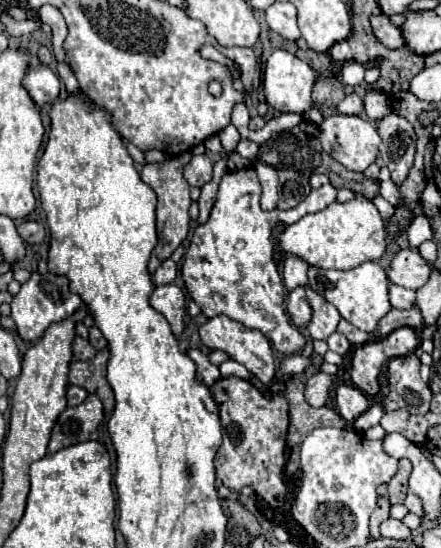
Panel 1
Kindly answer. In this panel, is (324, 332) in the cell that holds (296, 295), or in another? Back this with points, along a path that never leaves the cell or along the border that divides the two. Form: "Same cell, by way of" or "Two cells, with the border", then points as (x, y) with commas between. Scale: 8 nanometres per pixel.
Two cells, with the border (305, 330), (306, 326), (311, 322), (313, 314), (311, 304), (309, 303), (306, 294), (306, 287)

